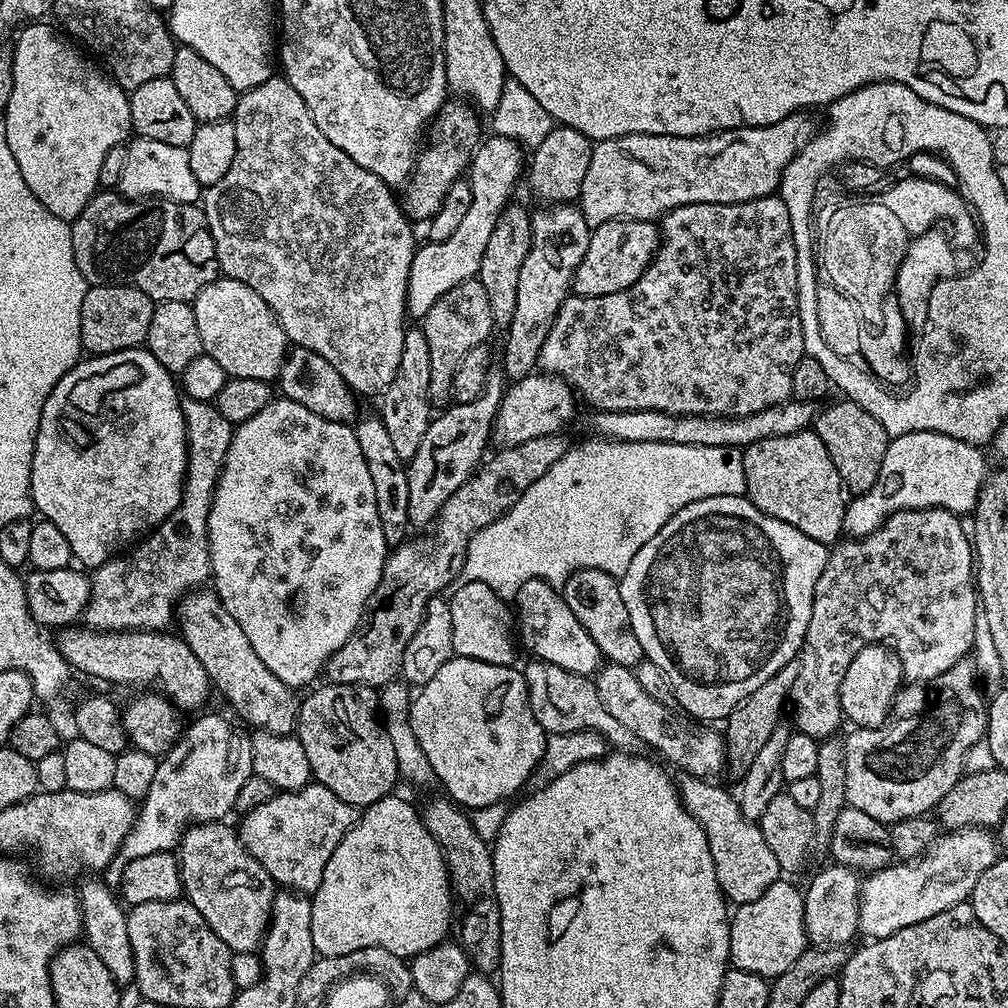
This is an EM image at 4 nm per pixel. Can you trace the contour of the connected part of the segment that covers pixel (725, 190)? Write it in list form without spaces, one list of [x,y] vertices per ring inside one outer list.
[[[807,111],[791,112],[782,122],[753,128],[728,128],[710,136],[667,136],[666,134],[626,134],[592,145],[590,166],[582,178],[578,207],[590,226],[611,220],[650,220],[687,204],[733,204],[771,196],[779,189],[780,179],[804,143],[812,139],[818,124]]]

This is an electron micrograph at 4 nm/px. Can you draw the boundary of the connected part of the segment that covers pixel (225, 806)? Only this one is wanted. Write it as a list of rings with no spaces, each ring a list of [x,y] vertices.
[[[220,716],[195,717],[192,725],[185,727],[180,733],[176,745],[159,757],[154,770],[154,782],[150,782],[150,790],[139,801],[136,821],[132,823],[130,834],[122,840],[118,850],[120,860],[128,864],[134,858],[146,858],[146,854],[172,852],[179,849],[180,839],[193,824],[211,824],[225,819],[224,815],[236,807],[238,790],[242,790],[246,778],[252,774],[252,736],[247,731],[239,732],[228,720]]]

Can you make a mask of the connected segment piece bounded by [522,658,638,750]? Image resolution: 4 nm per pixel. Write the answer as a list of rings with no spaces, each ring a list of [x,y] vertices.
[[[535,658],[527,661],[522,671],[528,687],[528,701],[532,707],[534,718],[544,727],[545,733],[570,734],[576,731],[600,732],[607,743],[616,750],[632,750],[638,741],[622,722],[617,722],[602,706],[602,698],[598,698],[596,685],[589,677],[579,676],[570,670],[562,670],[562,666],[554,666],[545,660]]]

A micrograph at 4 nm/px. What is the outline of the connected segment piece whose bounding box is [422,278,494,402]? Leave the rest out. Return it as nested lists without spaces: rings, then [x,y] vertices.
[[[479,278],[464,280],[454,290],[446,290],[430,306],[428,313],[422,318],[422,327],[426,334],[426,343],[430,346],[430,390],[428,395],[433,401],[448,400],[452,391],[454,370],[458,370],[458,362],[466,358],[466,353],[474,350],[474,346],[485,343],[488,335],[494,332],[490,301],[486,298],[486,290],[482,290]]]

